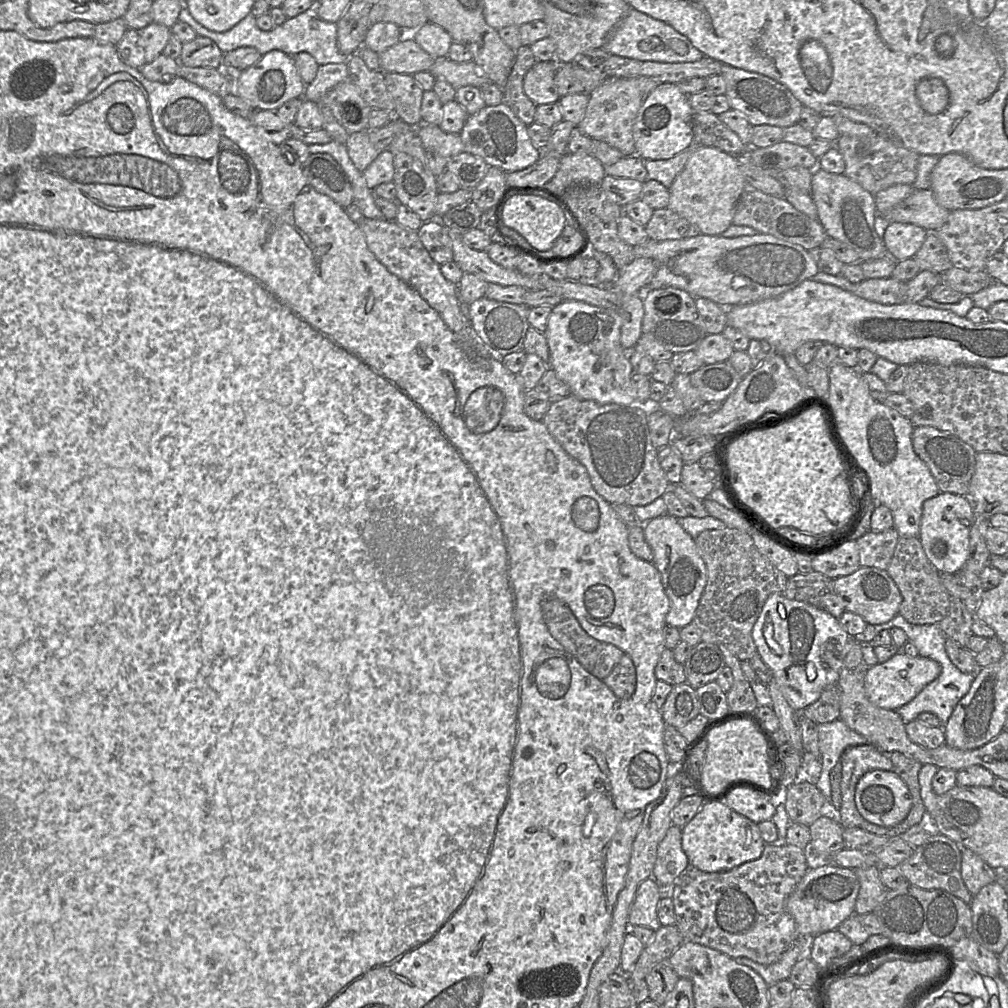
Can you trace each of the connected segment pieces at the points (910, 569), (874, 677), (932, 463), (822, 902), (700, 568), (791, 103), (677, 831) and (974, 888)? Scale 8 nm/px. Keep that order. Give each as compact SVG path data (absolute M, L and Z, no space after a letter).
M899 537L887 573L902 596L899 614L912 624L940 623L948 614L950 595L942 584L938 570L928 560L918 537Z
M901 651L889 660L868 668L864 682L865 693L874 705L897 711L935 680L940 675L941 669L941 665L935 660L922 656L910 657Z
M932 426L915 427L912 434L915 453L927 464L940 492L968 496L977 452L957 436Z
M832 863L808 869L786 902L787 910L796 922L798 935L816 936L837 929L840 923L855 914L859 889L860 883L854 869Z
M666 513L643 524L644 535L652 549L652 563L661 574L661 581L670 600L667 625L682 628L692 623L707 583L706 565L698 552L695 539L684 530L677 518Z
M723 63L720 75L726 81L726 97L733 110L739 111L751 124L787 128L797 123L803 104L782 83L763 74Z
M672 825L658 845L652 876L658 885L673 884L690 866L681 845L681 828Z
M962 848L961 875L972 896L996 878L995 870L968 848Z

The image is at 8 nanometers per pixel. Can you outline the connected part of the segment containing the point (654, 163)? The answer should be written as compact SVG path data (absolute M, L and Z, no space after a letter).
M694 142L687 149L669 159L643 159L648 179L656 180L663 184L666 188L669 188L677 175L684 169L692 152L699 146L703 145L699 145Z

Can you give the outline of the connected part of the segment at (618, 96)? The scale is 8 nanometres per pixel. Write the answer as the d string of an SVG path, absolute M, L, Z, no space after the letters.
M647 76L632 78L608 77L589 94L589 102L584 118L576 129L593 140L608 143L618 149L624 157L636 155L633 124L641 105L655 85L654 80L657 79Z

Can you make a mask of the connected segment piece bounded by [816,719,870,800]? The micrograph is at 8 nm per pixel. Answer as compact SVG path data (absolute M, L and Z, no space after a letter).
M842 720L817 724L822 770L816 783L826 800L831 800L830 773L843 752L851 746L870 744L862 735L850 729Z

